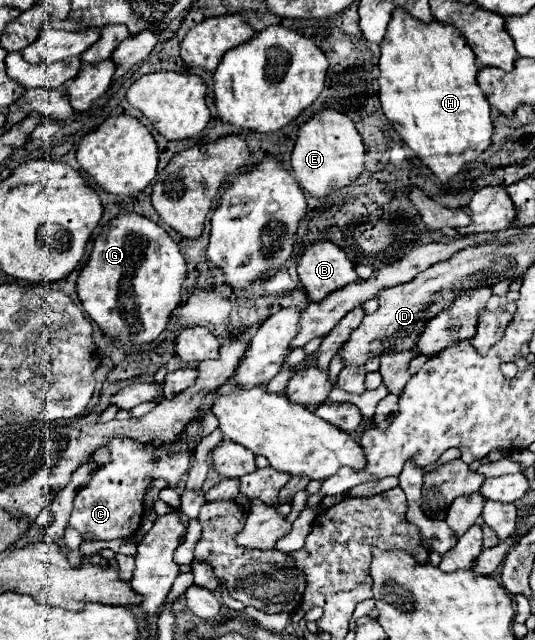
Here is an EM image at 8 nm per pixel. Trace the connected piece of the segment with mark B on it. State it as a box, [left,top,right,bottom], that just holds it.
[298,241,360,303]

